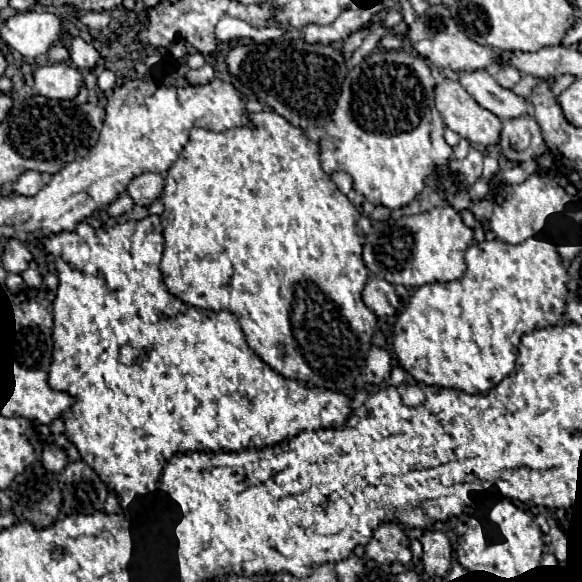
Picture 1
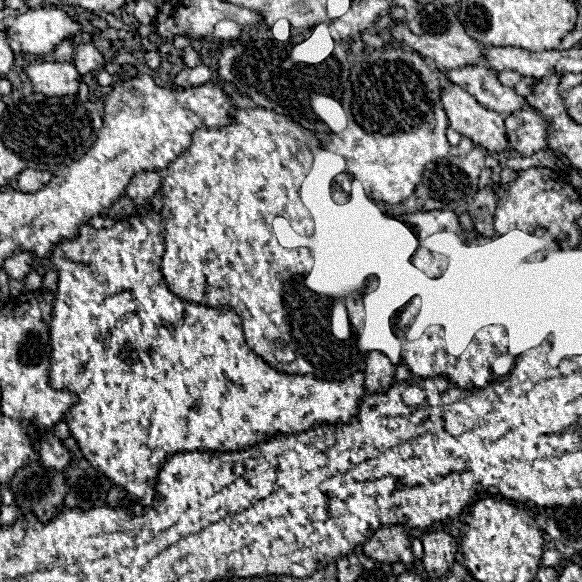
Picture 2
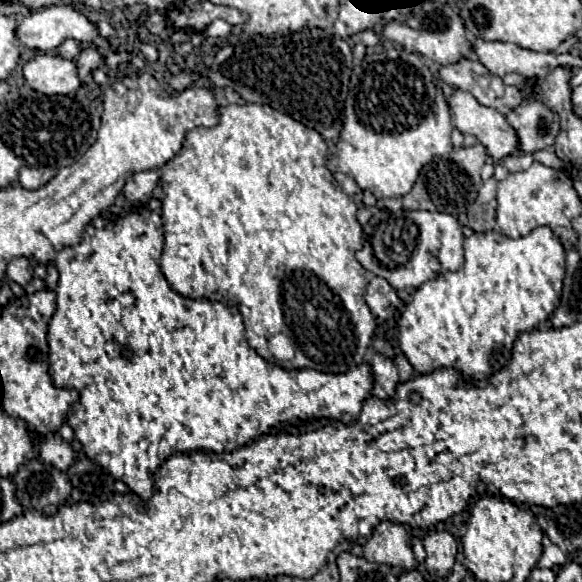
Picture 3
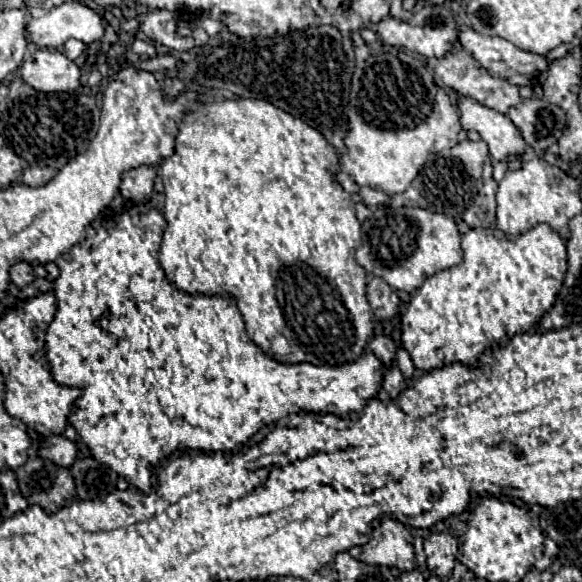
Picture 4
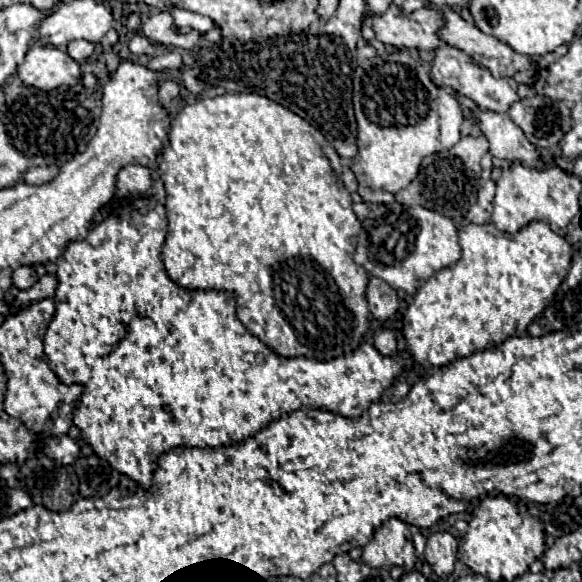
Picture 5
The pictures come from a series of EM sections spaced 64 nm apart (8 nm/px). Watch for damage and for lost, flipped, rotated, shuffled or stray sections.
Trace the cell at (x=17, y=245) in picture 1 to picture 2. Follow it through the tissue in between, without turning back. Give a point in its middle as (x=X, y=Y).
(x=17, y=267)

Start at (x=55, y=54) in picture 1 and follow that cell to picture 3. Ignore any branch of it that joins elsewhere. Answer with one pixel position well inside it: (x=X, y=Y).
(x=70, y=50)

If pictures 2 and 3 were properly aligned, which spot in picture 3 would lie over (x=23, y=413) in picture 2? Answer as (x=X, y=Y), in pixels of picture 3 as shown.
(x=23, y=413)

